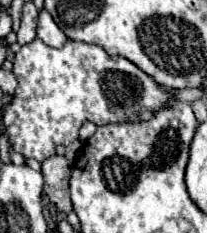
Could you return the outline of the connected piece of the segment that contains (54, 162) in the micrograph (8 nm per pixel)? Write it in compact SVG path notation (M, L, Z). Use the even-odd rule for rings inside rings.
M54 155L42 163L42 175L44 175L44 193L48 195L50 203L56 205L60 211L70 213L70 193L68 193L68 181L70 181L70 165L66 157Z

